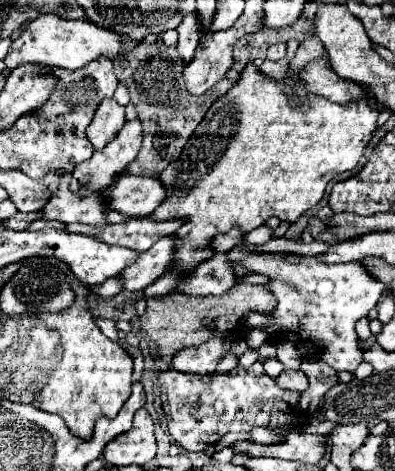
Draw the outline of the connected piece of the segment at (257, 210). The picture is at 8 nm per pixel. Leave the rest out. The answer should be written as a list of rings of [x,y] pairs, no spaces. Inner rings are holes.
[[[307,36],[301,44],[299,44],[299,48],[297,48],[297,52],[295,52],[295,56],[291,58],[291,62],[289,62],[289,70],[287,70],[287,74],[285,74],[285,78],[283,80],[275,80],[275,78],[269,78],[261,68],[257,68],[255,64],[247,64],[245,68],[243,68],[243,72],[241,72],[241,78],[239,78],[239,82],[227,92],[227,94],[223,94],[221,98],[217,98],[215,102],[213,102],[213,106],[207,110],[207,114],[205,114],[205,118],[201,120],[201,124],[197,126],[197,130],[193,132],[193,136],[191,136],[191,140],[185,144],[185,148],[183,148],[183,152],[181,152],[181,156],[175,160],[175,162],[171,162],[169,164],[169,168],[165,168],[161,174],[159,174],[159,178],[163,180],[163,184],[165,184],[165,188],[167,188],[167,192],[169,192],[169,196],[167,196],[167,200],[151,214],[155,220],[171,220],[171,218],[183,218],[183,220],[187,220],[184,222],[183,226],[177,230],[175,234],[179,238],[181,238],[181,242],[179,242],[179,246],[177,246],[177,254],[175,254],[175,264],[173,264],[173,268],[167,272],[167,274],[163,274],[157,282],[153,282],[151,286],[147,286],[143,292],[147,294],[147,296],[167,296],[167,294],[171,294],[173,290],[175,290],[175,284],[177,284],[177,280],[179,280],[179,274],[183,274],[183,272],[191,272],[197,264],[201,264],[203,260],[207,260],[211,254],[207,252],[209,250],[209,242],[211,242],[211,238],[213,236],[217,236],[217,234],[221,234],[221,232],[227,232],[229,228],[233,228],[233,226],[239,226],[239,228],[243,228],[245,232],[251,232],[253,228],[257,228],[257,226],[261,226],[261,224],[265,224],[267,222],[267,218],[269,216],[277,216],[281,222],[295,222],[303,212],[307,212],[309,208],[313,208],[321,198],[323,198],[323,192],[325,192],[325,186],[337,176],[337,174],[341,174],[341,172],[347,172],[347,170],[353,170],[357,164],[359,164],[359,160],[363,158],[363,154],[365,154],[365,148],[369,146],[369,142],[371,142],[371,138],[375,136],[375,130],[377,130],[377,118],[379,118],[379,110],[375,108],[375,106],[371,106],[373,102],[377,102],[377,98],[375,98],[375,94],[367,88],[367,86],[363,86],[361,84],[361,90],[363,90],[363,96],[359,98],[359,100],[351,100],[349,104],[335,104],[335,102],[331,102],[329,98],[323,98],[323,96],[317,96],[317,94],[313,94],[311,90],[309,90],[309,86],[305,84],[305,80],[301,78],[301,70],[309,64],[309,62],[313,62],[313,60],[317,60],[317,58],[321,58],[321,56],[327,56],[327,50],[323,48],[323,44],[321,44],[321,40],[317,38],[317,36]],[[299,90],[305,90],[305,98],[307,98],[307,106],[305,106],[305,100],[299,96]]]

